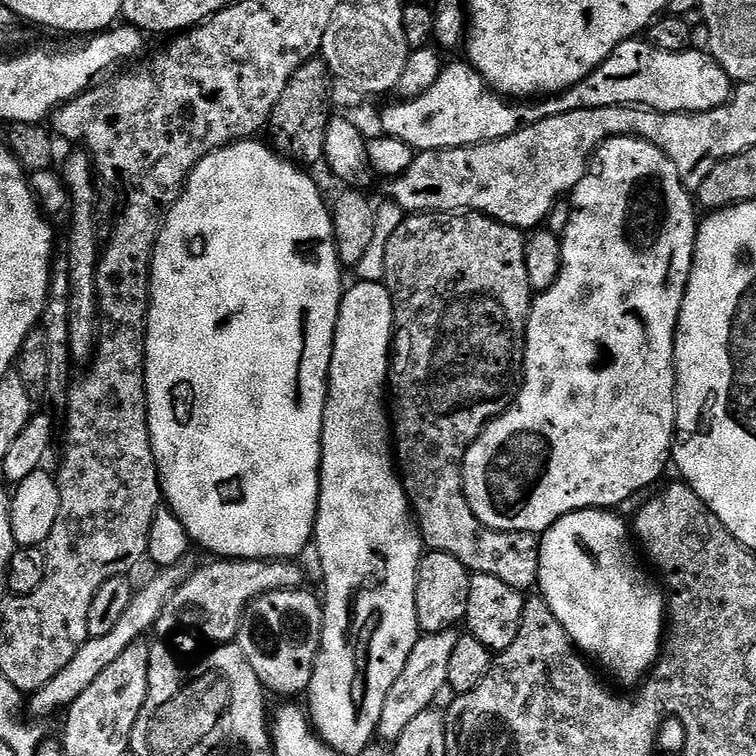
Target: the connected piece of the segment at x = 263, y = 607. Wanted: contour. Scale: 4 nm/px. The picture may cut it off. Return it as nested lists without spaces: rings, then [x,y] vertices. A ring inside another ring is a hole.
[[[278,590],[270,594],[262,594],[253,600],[244,611],[244,621],[240,624],[238,643],[242,654],[254,666],[254,674],[258,674],[260,683],[269,693],[277,692],[280,698],[296,698],[296,695],[307,693],[312,671],[316,665],[316,655],[320,649],[320,635],[324,625],[324,609],[321,601],[316,600],[308,590]]]

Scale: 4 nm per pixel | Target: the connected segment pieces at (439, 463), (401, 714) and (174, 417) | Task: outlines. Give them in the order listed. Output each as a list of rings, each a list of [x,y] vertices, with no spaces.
[[[418,212],[405,215],[404,221],[386,246],[385,270],[388,293],[396,303],[396,331],[394,333],[394,351],[390,356],[390,419],[394,425],[394,455],[398,461],[398,471],[404,482],[404,491],[408,494],[408,503],[412,506],[414,519],[424,537],[425,545],[434,552],[449,552],[458,562],[468,567],[475,574],[490,574],[502,578],[511,588],[521,590],[535,589],[540,578],[540,541],[531,532],[495,532],[488,528],[470,510],[464,493],[464,455],[469,446],[484,433],[490,421],[495,420],[513,407],[522,383],[522,373],[526,367],[526,329],[530,309],[534,303],[534,289],[528,281],[528,254],[526,236],[519,228],[511,228],[497,220],[491,220],[483,214],[445,214],[442,212]]]
[[[455,631],[429,632],[421,635],[402,670],[402,674],[398,674],[390,694],[386,694],[386,706],[382,706],[382,718],[378,729],[378,736],[381,741],[395,742],[406,730],[406,726],[418,714],[422,714],[422,710],[435,705],[436,695],[448,683],[450,656],[454,654],[457,639],[458,636]]]
[[[249,138],[249,139],[247,139],[247,140],[238,140],[238,141],[236,141],[236,143],[235,143],[235,144],[228,144],[228,145],[226,145],[226,147],[225,147],[225,148],[218,148],[218,149],[216,149],[216,151],[214,151],[214,152],[212,152],[212,153],[210,153],[210,155],[208,155],[208,156],[204,156],[204,157],[202,157],[202,159],[200,159],[200,161],[198,161],[198,163],[197,163],[197,164],[196,164],[196,166],[195,166],[195,168],[193,168],[193,169],[192,169],[192,171],[191,171],[191,173],[190,173],[190,179],[189,179],[189,180],[188,180],[188,181],[187,181],[187,183],[185,183],[185,185],[184,185],[184,190],[183,190],[183,192],[181,192],[181,193],[180,193],[180,197],[178,197],[178,199],[176,199],[176,204],[175,204],[175,206],[173,206],[173,208],[171,208],[171,210],[170,210],[170,211],[169,211],[169,212],[168,212],[168,216],[167,216],[167,218],[166,218],[166,219],[165,219],[165,220],[164,220],[164,224],[163,224],[163,226],[161,226],[161,228],[160,228],[160,236],[159,236],[159,238],[158,238],[158,239],[157,239],[157,240],[156,240],[156,249],[155,249],[155,250],[154,250],[154,254],[153,254],[153,255],[152,255],[152,290],[151,290],[151,293],[150,293],[150,299],[149,299],[149,301],[148,301],[148,333],[147,333],[147,334],[146,334],[146,338],[145,338],[145,339],[144,339],[144,377],[145,377],[145,378],[146,378],[146,390],[147,390],[147,391],[148,391],[148,425],[149,425],[149,426],[150,426],[150,434],[151,434],[151,435],[152,435],[152,449],[153,449],[153,450],[154,450],[154,454],[155,454],[155,455],[156,455],[156,469],[157,469],[157,470],[158,470],[158,471],[160,471],[160,486],[161,486],[161,489],[162,489],[162,496],[163,496],[163,499],[164,499],[164,500],[165,500],[165,501],[166,501],[166,504],[167,504],[167,507],[169,507],[169,508],[171,508],[171,510],[172,510],[172,512],[173,512],[173,513],[174,513],[174,514],[175,514],[175,515],[176,515],[176,517],[177,517],[177,518],[178,518],[178,519],[179,519],[179,520],[180,520],[180,521],[181,521],[181,522],[182,522],[182,526],[186,526],[186,530],[187,530],[187,531],[188,531],[188,536],[189,536],[189,537],[190,537],[190,538],[191,538],[191,540],[192,540],[192,543],[193,543],[193,545],[196,545],[196,546],[199,546],[199,544],[201,544],[201,546],[202,546],[202,547],[204,547],[204,548],[205,548],[205,550],[206,550],[206,551],[208,551],[208,552],[213,552],[213,554],[214,554],[214,555],[213,555],[213,557],[216,557],[216,558],[227,558],[227,559],[230,559],[230,560],[291,560],[291,559],[293,559],[293,558],[296,558],[296,557],[299,557],[299,555],[298,555],[298,554],[299,554],[299,552],[300,552],[300,551],[302,551],[302,550],[303,550],[303,548],[304,548],[304,547],[306,547],[306,546],[307,546],[307,544],[308,544],[308,547],[309,547],[309,545],[311,545],[311,544],[312,544],[312,543],[313,543],[313,540],[314,540],[314,533],[315,533],[315,531],[316,531],[316,511],[317,511],[317,510],[318,510],[318,498],[319,498],[319,497],[320,497],[320,439],[321,439],[321,438],[322,438],[322,422],[323,422],[323,421],[324,421],[324,407],[325,407],[325,406],[326,406],[326,402],[327,402],[327,401],[328,401],[328,371],[329,371],[329,370],[330,370],[330,362],[331,362],[331,361],[332,361],[332,343],[333,343],[333,342],[334,342],[334,338],[335,338],[335,337],[336,337],[336,323],[337,323],[337,322],[338,322],[338,318],[339,318],[339,317],[340,317],[340,299],[342,299],[342,298],[343,298],[343,297],[344,297],[344,293],[345,293],[345,291],[346,291],[346,283],[345,283],[345,284],[344,284],[344,280],[343,280],[343,278],[342,278],[342,277],[340,277],[340,271],[342,271],[342,265],[341,265],[341,262],[340,262],[340,250],[339,250],[339,248],[337,248],[337,246],[336,246],[336,227],[335,227],[335,226],[333,226],[333,224],[332,224],[332,214],[331,214],[331,211],[330,211],[330,208],[329,208],[329,205],[327,205],[327,206],[326,206],[326,205],[324,205],[324,196],[323,196],[323,194],[322,194],[322,193],[320,193],[320,188],[319,188],[319,186],[318,186],[318,185],[316,185],[316,184],[315,184],[315,182],[314,182],[314,181],[312,181],[312,180],[311,180],[311,178],[310,178],[310,177],[308,177],[308,176],[307,176],[307,174],[306,174],[306,173],[304,173],[304,172],[307,172],[307,171],[305,171],[305,169],[304,169],[304,168],[303,168],[303,167],[301,167],[301,165],[299,165],[299,164],[297,164],[297,163],[295,163],[295,162],[293,162],[293,161],[291,161],[291,160],[289,160],[289,159],[288,159],[288,157],[287,157],[287,156],[285,156],[285,155],[283,155],[283,154],[281,154],[281,153],[280,153],[280,152],[279,152],[279,151],[277,151],[277,149],[276,149],[276,148],[275,148],[275,147],[273,147],[273,145],[272,145],[272,144],[271,144],[271,143],[268,143],[268,142],[265,142],[265,144],[263,144],[263,142],[262,142],[262,141],[260,141],[260,138]]]

